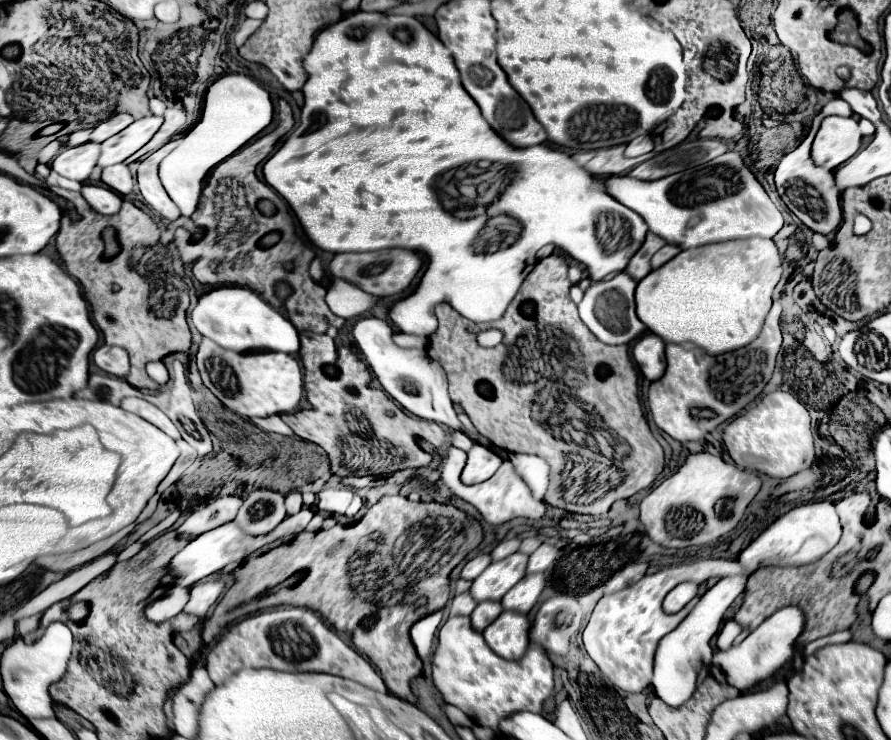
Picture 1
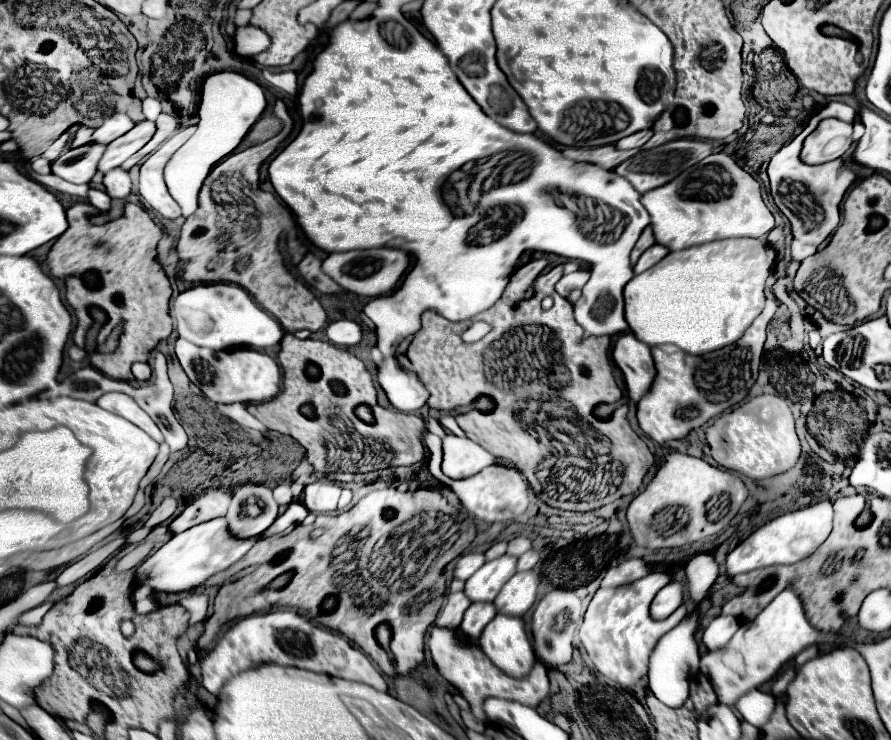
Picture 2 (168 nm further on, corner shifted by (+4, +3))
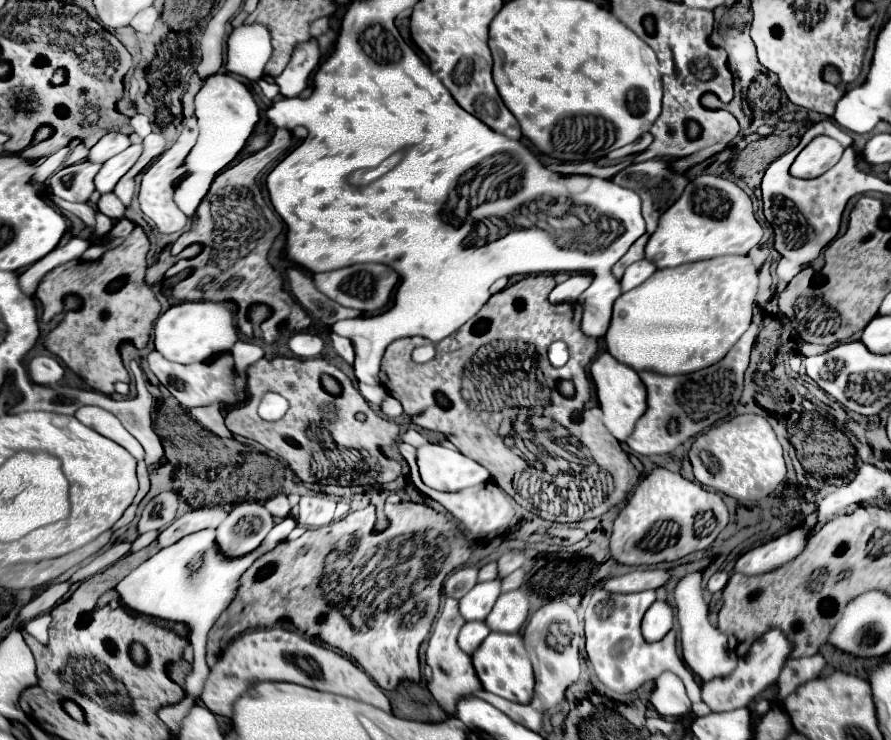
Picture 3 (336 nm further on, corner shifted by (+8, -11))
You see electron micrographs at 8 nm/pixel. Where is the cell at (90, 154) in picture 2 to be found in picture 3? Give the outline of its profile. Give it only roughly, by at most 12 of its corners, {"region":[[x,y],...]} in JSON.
{"region":[[99,164],[67,166],[49,178],[51,192],[87,202]]}

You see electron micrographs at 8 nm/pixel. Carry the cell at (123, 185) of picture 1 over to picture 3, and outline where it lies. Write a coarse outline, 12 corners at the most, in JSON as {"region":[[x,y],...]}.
{"region":[[113,192],[99,198],[97,210],[113,222],[121,220],[125,206]]}

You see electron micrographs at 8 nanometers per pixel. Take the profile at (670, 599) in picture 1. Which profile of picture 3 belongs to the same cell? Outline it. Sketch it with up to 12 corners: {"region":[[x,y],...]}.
{"region":[[657,600],[643,618],[647,642],[661,640],[673,626],[673,610]]}

